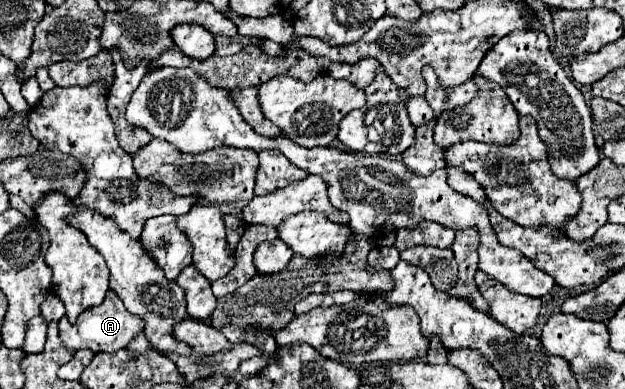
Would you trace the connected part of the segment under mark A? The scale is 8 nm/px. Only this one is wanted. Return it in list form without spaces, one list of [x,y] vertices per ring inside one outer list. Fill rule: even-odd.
[[[108,290],[106,298],[100,306],[82,312],[74,324],[70,324],[66,316],[60,320],[60,338],[62,338],[64,346],[68,346],[70,350],[90,348],[96,352],[112,354],[112,352],[118,352],[120,348],[126,348],[130,344],[130,340],[142,330],[144,330],[144,320],[140,316],[130,314],[114,290]]]

